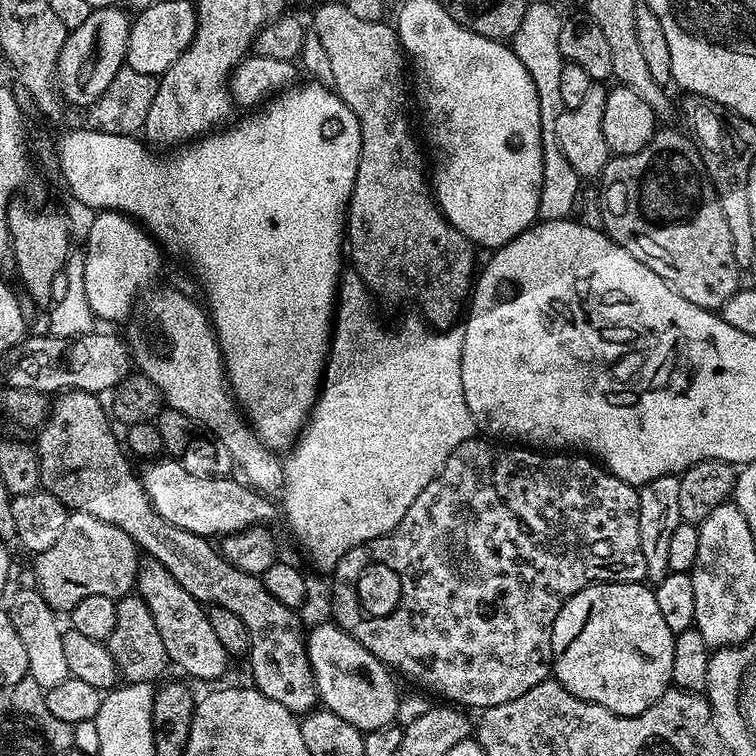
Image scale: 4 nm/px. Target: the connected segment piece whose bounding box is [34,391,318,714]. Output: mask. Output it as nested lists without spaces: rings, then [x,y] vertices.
[[[63,391],[51,401],[48,418],[38,429],[40,437],[34,440],[36,458],[40,461],[40,488],[54,494],[54,498],[58,498],[58,502],[62,502],[71,511],[94,514],[94,518],[102,518],[102,522],[118,526],[118,530],[125,532],[137,548],[147,553],[151,559],[162,562],[162,566],[166,566],[166,570],[174,574],[174,582],[178,582],[178,586],[182,586],[182,590],[186,590],[186,594],[190,594],[195,600],[226,606],[226,610],[238,614],[246,630],[250,630],[246,661],[252,667],[251,683],[254,687],[266,694],[266,698],[282,702],[282,706],[286,706],[286,710],[294,714],[313,711],[318,704],[316,679],[308,657],[306,628],[300,625],[300,620],[296,617],[297,609],[278,602],[278,598],[274,598],[274,594],[266,590],[261,577],[251,576],[235,568],[225,556],[220,555],[217,545],[209,537],[190,534],[190,530],[182,530],[156,513],[148,500],[141,477],[132,473],[132,468],[128,465],[129,457],[121,441],[119,444],[112,433],[114,424],[110,419],[109,409],[105,405],[103,408],[100,400],[101,397],[94,392]]]

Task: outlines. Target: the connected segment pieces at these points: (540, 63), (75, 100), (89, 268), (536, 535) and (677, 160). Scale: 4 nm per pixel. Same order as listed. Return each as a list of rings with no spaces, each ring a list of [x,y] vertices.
[[[529,3],[526,14],[522,14],[522,26],[512,35],[510,47],[512,53],[526,66],[526,74],[530,74],[530,82],[534,82],[534,90],[538,90],[538,106],[540,107],[540,133],[542,134],[542,184],[540,198],[540,220],[563,220],[573,215],[572,206],[576,195],[580,192],[582,178],[566,162],[562,150],[558,146],[556,119],[565,110],[562,94],[559,93],[562,70],[566,63],[564,55],[558,50],[558,30],[562,30],[564,16],[556,8],[548,4]]]
[[[93,8],[90,18],[86,18],[82,26],[69,31],[58,54],[55,78],[65,105],[72,107],[73,104],[80,110],[87,110],[95,100],[102,98],[102,90],[106,90],[106,86],[114,82],[114,74],[118,74],[118,70],[125,67],[124,55],[132,25],[129,13],[121,8]]]
[[[103,210],[97,211],[85,240],[88,241],[82,245],[82,251],[85,256],[86,299],[90,310],[100,322],[127,321],[136,295],[160,272],[161,245],[133,217]]]
[[[488,438],[467,440],[458,446],[458,450],[454,450],[454,454],[450,454],[450,458],[446,458],[446,466],[442,466],[430,486],[426,486],[426,490],[414,498],[414,506],[406,510],[402,522],[394,531],[362,546],[354,546],[354,550],[347,552],[331,569],[331,619],[346,630],[346,634],[362,642],[362,646],[366,646],[366,650],[370,650],[370,654],[377,656],[389,669],[397,673],[400,671],[402,675],[425,684],[430,691],[445,696],[448,699],[445,701],[468,710],[483,710],[522,698],[526,690],[534,690],[538,682],[549,679],[552,672],[552,627],[562,606],[571,596],[589,584],[638,584],[645,579],[646,558],[642,558],[642,542],[638,534],[639,497],[640,493],[633,485],[622,482],[622,478],[584,454],[548,455],[527,446],[505,446]]]
[[[661,127],[638,150],[638,154],[613,155],[602,173],[603,179],[612,180],[600,196],[600,220],[603,231],[618,242],[622,250],[634,254],[658,278],[662,278],[686,302],[709,310],[723,309],[724,303],[742,287],[742,270],[734,258],[734,242],[730,242],[730,225],[722,214],[718,194],[706,174],[700,149],[687,135],[672,128]]]

